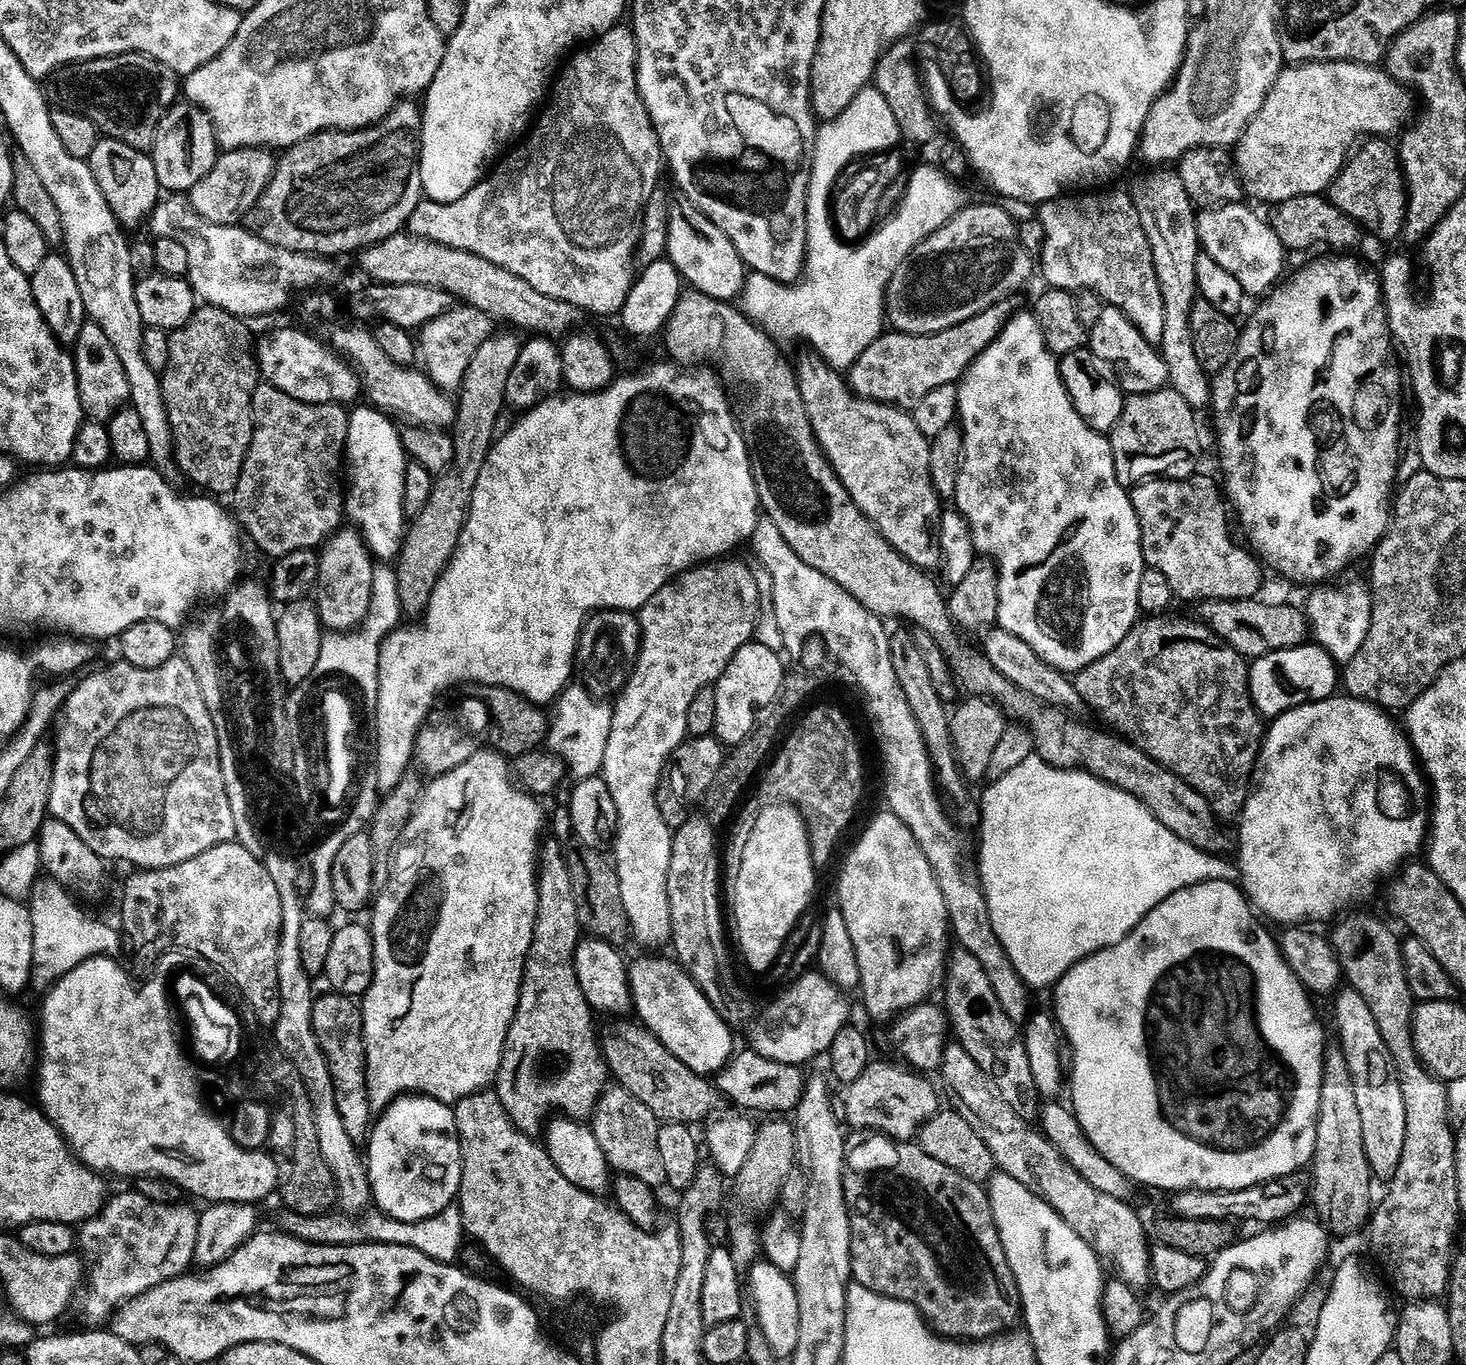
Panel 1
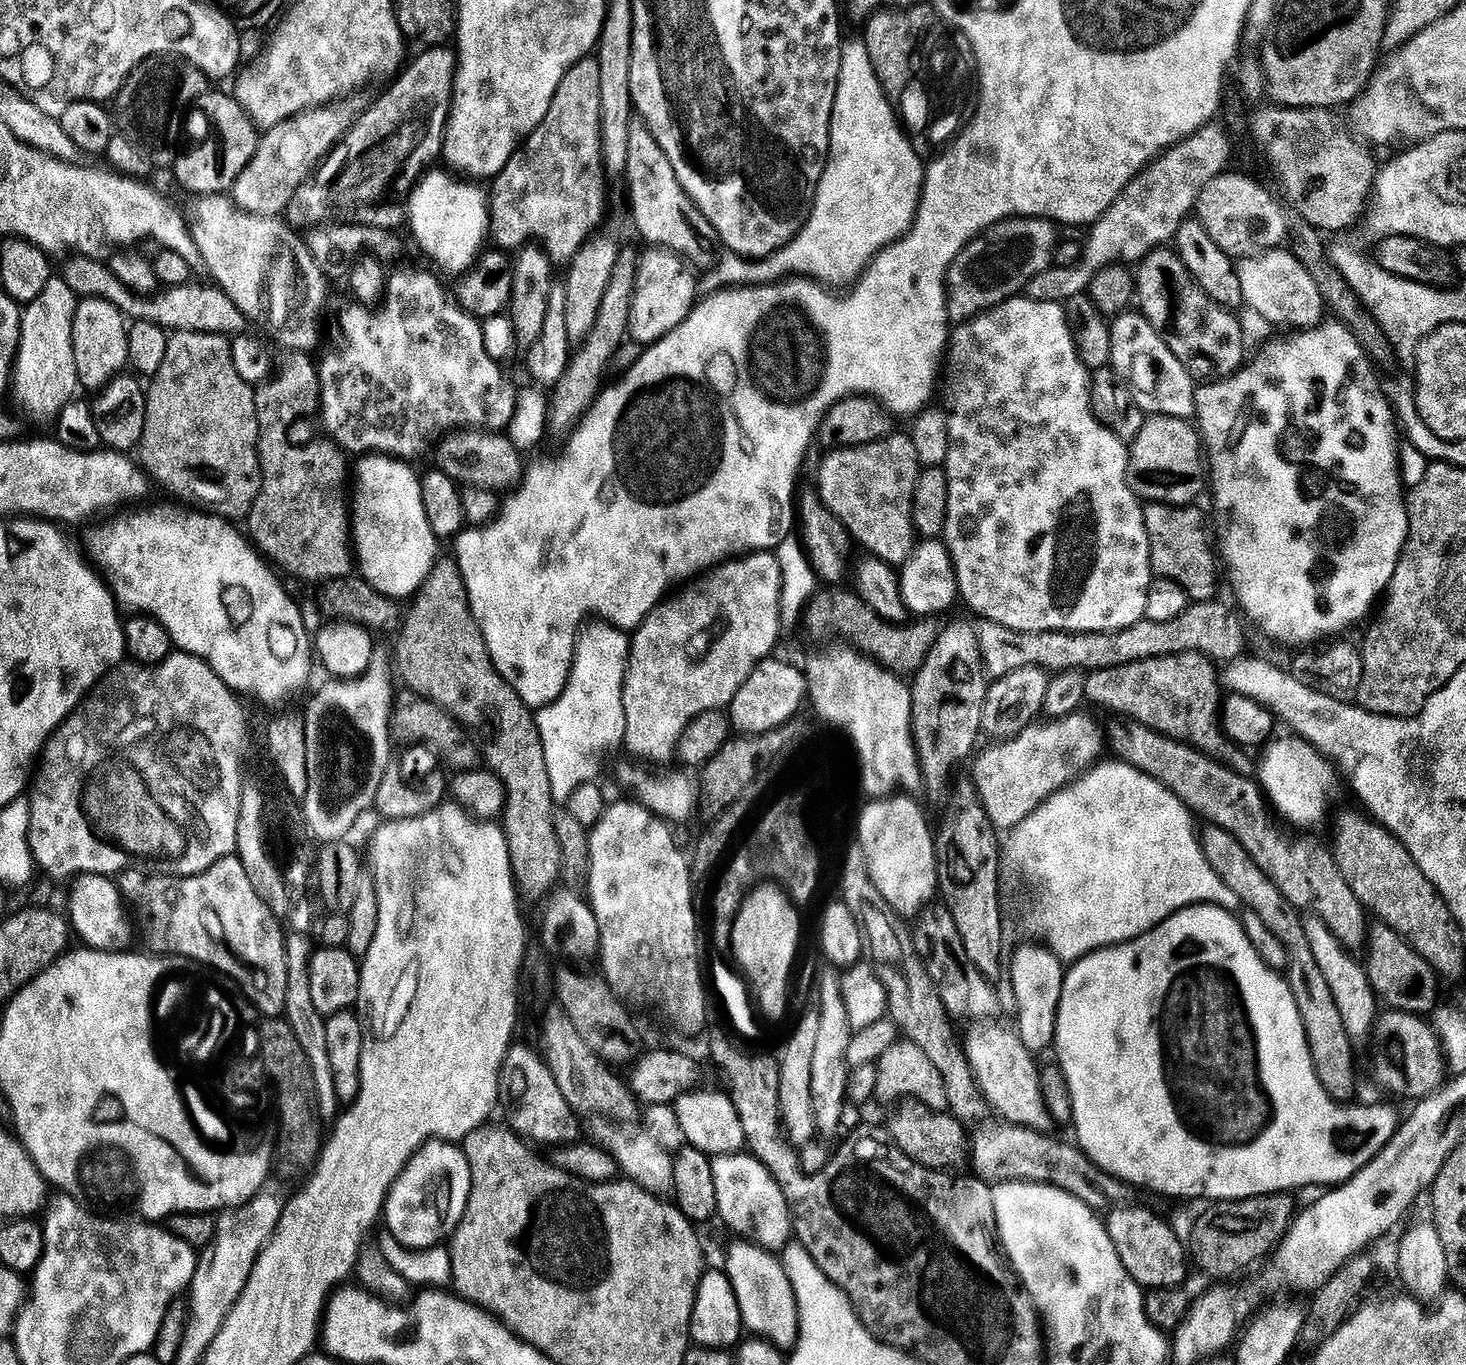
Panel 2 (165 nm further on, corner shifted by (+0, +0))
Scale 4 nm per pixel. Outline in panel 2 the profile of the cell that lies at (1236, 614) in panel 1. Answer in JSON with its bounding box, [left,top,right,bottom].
[974,602,1245,679]

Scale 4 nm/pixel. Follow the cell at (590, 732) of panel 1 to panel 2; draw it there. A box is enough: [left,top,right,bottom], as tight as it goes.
[535,620,632,806]

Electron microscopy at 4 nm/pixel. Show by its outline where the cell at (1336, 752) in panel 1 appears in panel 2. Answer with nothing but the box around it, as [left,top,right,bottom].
[1258,739,1334,828]

